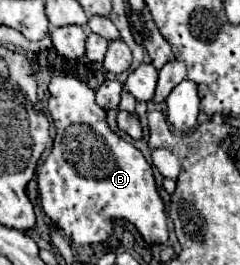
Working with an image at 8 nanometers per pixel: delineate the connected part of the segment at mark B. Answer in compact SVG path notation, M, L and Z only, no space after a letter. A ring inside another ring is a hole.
M72 75L54 76L49 83L47 109L57 129L53 149L43 161L41 171L37 175L37 191L47 217L75 245L95 245L105 241L111 235L111 219L125 219L133 223L147 245L165 245L169 239L169 229L165 205L155 189L153 169L139 149L135 149L131 143L117 137L109 129L107 113L99 109L99 105L95 105L95 91Z

